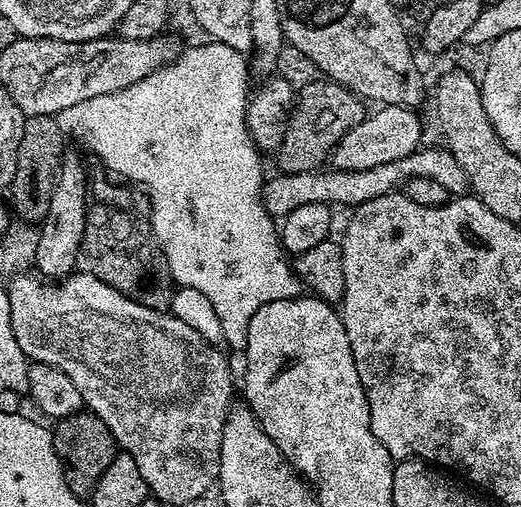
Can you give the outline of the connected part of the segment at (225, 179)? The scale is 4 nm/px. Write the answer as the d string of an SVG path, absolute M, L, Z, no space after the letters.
M215 42L204 43L208 44L196 44L193 48L185 47L172 64L167 64L165 68L159 68L154 74L142 78L142 82L134 82L134 86L126 86L126 90L118 90L114 94L102 94L102 98L90 98L86 102L78 102L78 106L70 106L67 110L62 110L57 114L56 121L60 129L64 131L65 137L81 136L88 143L89 150L110 171L117 172L117 174L112 174L133 185L142 186L143 191L147 192L148 200L152 204L152 229L156 235L156 241L160 244L160 249L164 251L164 257L172 271L173 281L181 288L198 290L201 294L206 294L206 298L210 298L210 302L214 302L218 322L222 322L223 343L229 344L236 350L243 350L248 344L250 318L254 318L254 314L258 314L258 310L262 306L266 306L266 302L290 300L293 296L301 295L302 285L296 279L293 269L290 267L289 257L281 245L277 221L265 210L262 203L262 189L266 183L264 168L260 165L262 152L256 147L248 129L249 61L246 59L245 53L234 50L234 46Z

